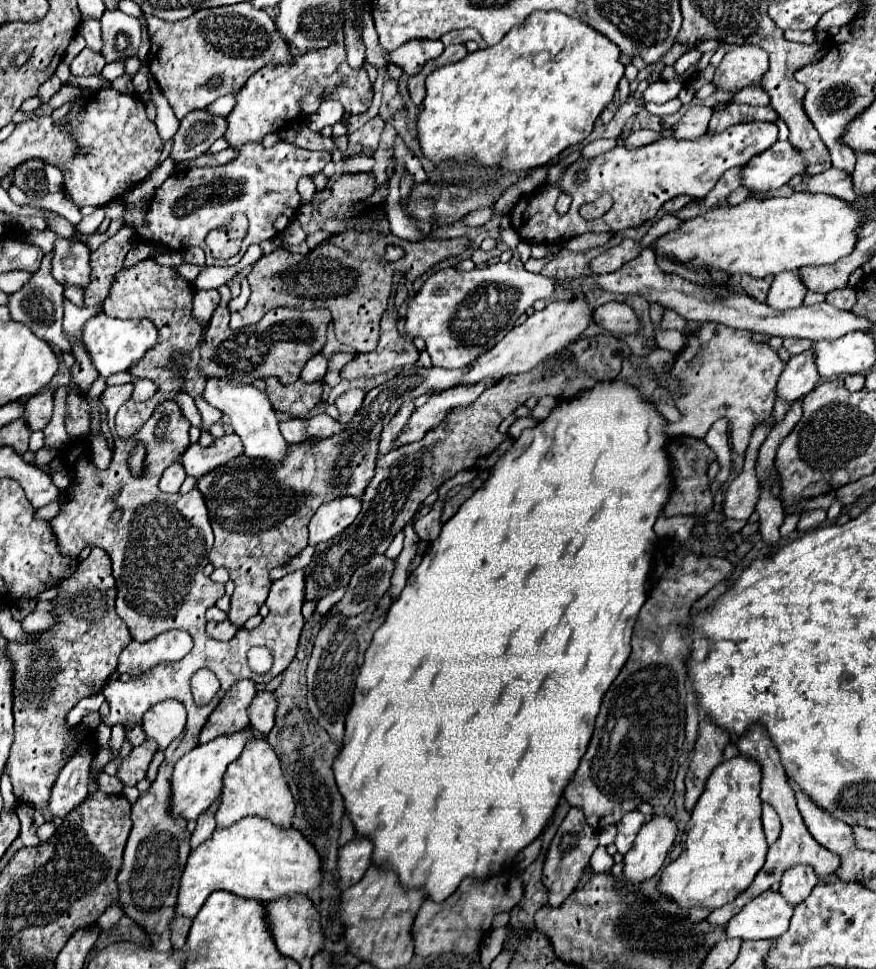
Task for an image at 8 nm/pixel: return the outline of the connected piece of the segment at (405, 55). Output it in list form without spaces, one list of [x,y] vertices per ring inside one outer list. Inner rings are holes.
[[[409,41],[401,45],[399,49],[389,53],[389,61],[401,67],[405,75],[417,75],[425,61],[437,59],[443,53],[443,43],[441,41]]]

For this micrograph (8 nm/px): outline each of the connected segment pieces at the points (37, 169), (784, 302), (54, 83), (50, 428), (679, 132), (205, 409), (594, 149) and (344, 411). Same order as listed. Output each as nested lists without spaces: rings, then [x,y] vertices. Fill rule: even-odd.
[[[25,161],[13,173],[13,185],[21,185],[21,189],[29,197],[43,197],[47,193],[47,177],[43,161]]]
[[[787,271],[787,273],[775,275],[775,281],[769,289],[765,303],[771,305],[773,309],[793,309],[803,303],[805,295],[807,295],[807,289],[803,287],[797,273]]]
[[[53,75],[53,77],[51,77],[49,81],[45,81],[43,87],[39,89],[39,97],[41,97],[43,101],[47,101],[53,93],[57,93],[57,89],[61,89],[61,81],[59,81],[57,75]]]
[[[57,387],[53,417],[43,429],[43,435],[45,435],[43,447],[47,449],[63,449],[69,441],[69,435],[65,431],[65,395],[67,395],[67,387]]]
[[[695,105],[689,107],[683,117],[673,125],[673,137],[675,139],[699,139],[705,135],[709,119],[713,115],[711,107]]]
[[[197,397],[197,409],[199,409],[201,417],[203,417],[203,427],[205,429],[209,429],[213,423],[217,423],[223,417],[223,413],[219,409],[211,407],[203,397]]]
[[[597,139],[597,141],[591,141],[587,147],[583,147],[581,157],[585,157],[585,159],[597,157],[599,153],[609,151],[613,145],[617,145],[617,141],[615,141],[615,139]]]
[[[353,389],[353,391],[347,391],[345,395],[341,395],[341,397],[335,401],[335,405],[337,405],[337,409],[339,409],[337,421],[343,423],[343,425],[349,423],[351,417],[355,415],[355,411],[361,407],[363,397],[365,397],[365,391],[361,391],[361,389]]]

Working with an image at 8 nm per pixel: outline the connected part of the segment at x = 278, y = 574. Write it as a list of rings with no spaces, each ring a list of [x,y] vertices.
[[[307,545],[307,547],[305,547],[299,555],[295,555],[289,563],[285,563],[285,565],[273,569],[273,571],[271,571],[271,579],[277,581],[277,579],[281,579],[281,577],[293,573],[295,569],[303,569],[303,567],[307,567],[309,561],[311,561],[311,557],[313,557],[313,553],[315,553],[315,547],[313,547],[313,545]]]

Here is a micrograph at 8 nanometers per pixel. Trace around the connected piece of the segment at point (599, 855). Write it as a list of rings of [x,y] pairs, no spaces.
[[[597,847],[591,861],[589,861],[589,867],[593,869],[593,873],[609,873],[611,865],[613,865],[613,857],[607,855],[607,849]]]

